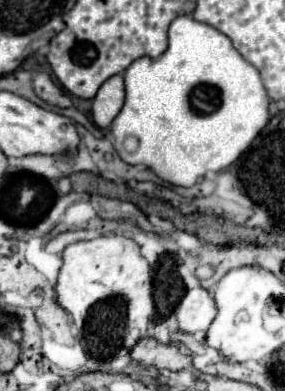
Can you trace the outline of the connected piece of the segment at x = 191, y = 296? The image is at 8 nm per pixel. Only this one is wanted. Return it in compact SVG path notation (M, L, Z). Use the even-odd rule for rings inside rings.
M197 287L193 291L189 291L181 303L175 309L177 315L177 323L179 323L179 331L181 333L201 333L207 331L207 327L211 325L211 321L217 315L217 307L213 297L209 295L209 291Z

